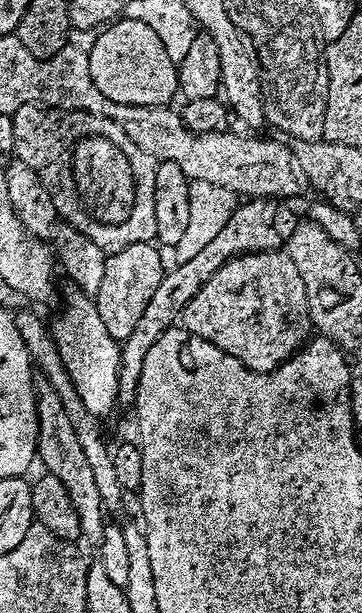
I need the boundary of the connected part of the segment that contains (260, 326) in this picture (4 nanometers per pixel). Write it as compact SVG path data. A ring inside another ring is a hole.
M249 251L229 258L206 279L182 314L183 328L234 355L255 373L268 373L293 357L314 329L298 267L287 252L268 252Z

